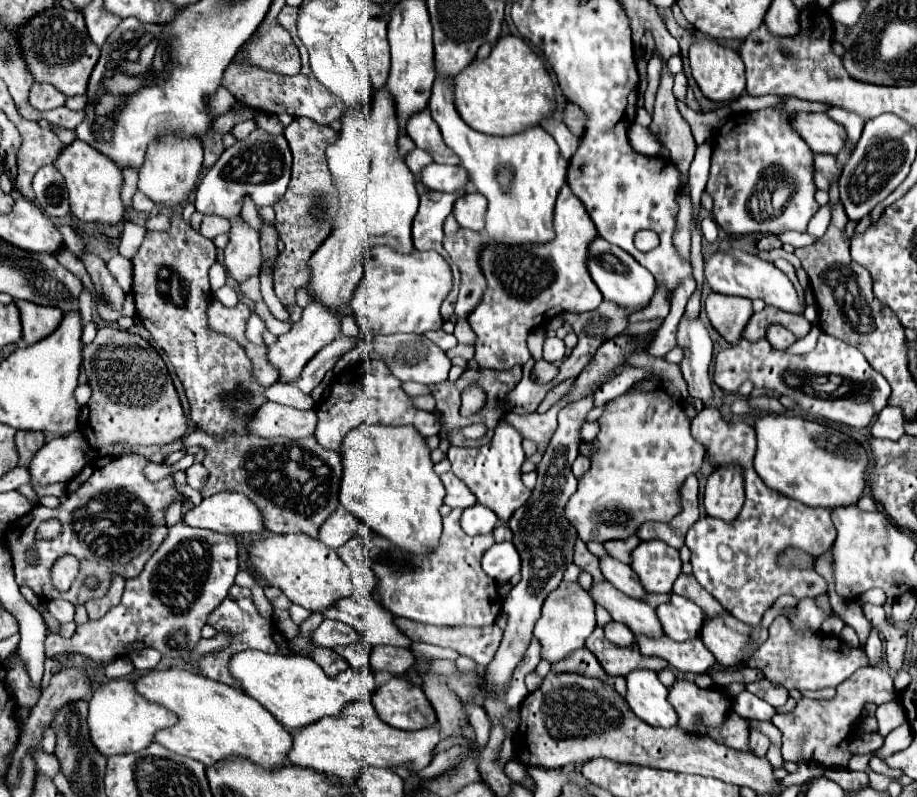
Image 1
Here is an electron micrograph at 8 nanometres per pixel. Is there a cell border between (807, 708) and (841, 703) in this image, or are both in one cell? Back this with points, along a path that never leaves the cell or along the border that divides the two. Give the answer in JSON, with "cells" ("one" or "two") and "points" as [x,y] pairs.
{"cells":"one","points":[[824,710]]}

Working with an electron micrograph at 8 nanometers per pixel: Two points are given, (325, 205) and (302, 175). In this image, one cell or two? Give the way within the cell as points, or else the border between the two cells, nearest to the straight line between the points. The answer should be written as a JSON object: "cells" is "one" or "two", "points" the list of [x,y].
{"cells":"one","points":[[320,188]]}

